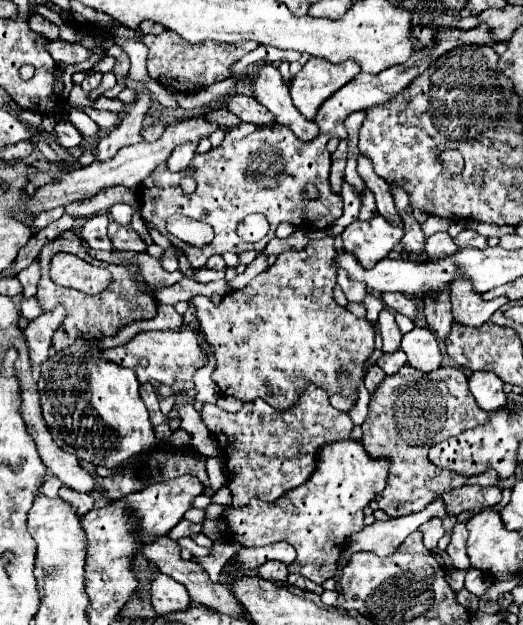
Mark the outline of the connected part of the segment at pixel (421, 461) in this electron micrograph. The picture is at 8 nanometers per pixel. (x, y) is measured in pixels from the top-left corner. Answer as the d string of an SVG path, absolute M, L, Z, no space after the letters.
M405 364L395 376L385 376L383 382L379 384L379 388L373 392L373 396L369 400L369 416L361 424L363 446L365 446L367 454L373 456L373 458L385 456L393 462L391 468L389 468L389 478L387 478L385 490L375 498L379 508L385 514L389 514L391 518L397 518L397 516L405 516L409 512L423 510L437 494L443 494L451 488L465 486L465 484L477 484L483 487L495 485L499 479L496 471L492 469L488 469L477 476L459 476L457 472L447 472L445 468L435 468L435 464L431 464L429 458L427 458L427 452L433 444L437 444L445 438L451 438L451 436L459 436L461 432L475 428L475 426L483 426L487 422L489 422L489 412L479 408L473 394L469 392L467 376L459 368L439 366L433 372L419 372L417 368L411 368L409 364Z

